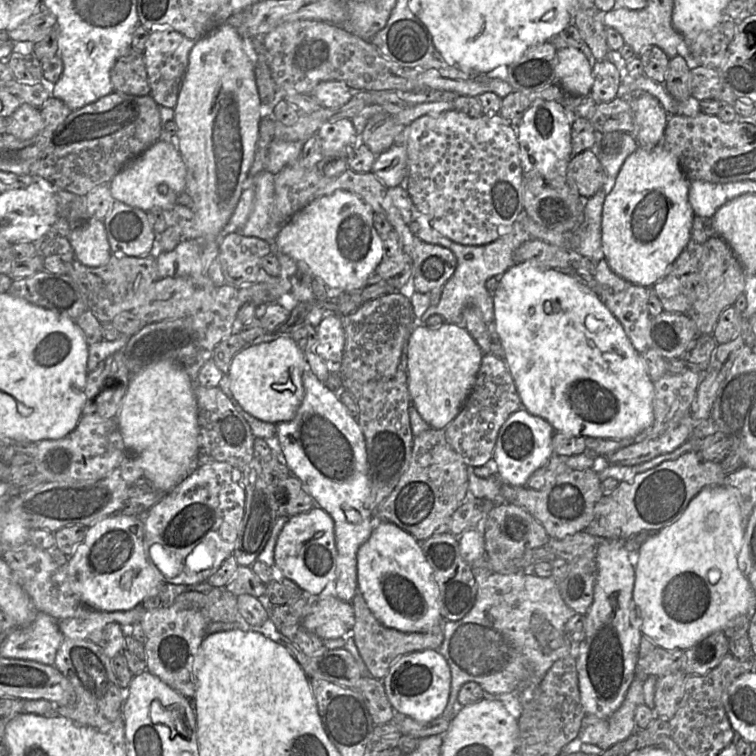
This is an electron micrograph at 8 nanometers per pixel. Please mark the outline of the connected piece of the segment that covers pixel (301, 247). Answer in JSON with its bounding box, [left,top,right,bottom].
[276,190,387,291]

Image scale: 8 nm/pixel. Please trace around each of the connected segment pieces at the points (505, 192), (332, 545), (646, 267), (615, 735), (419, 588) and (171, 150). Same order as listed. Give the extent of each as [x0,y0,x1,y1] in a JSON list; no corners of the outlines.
[[397,110,524,245],[274,505,337,596],[602,145,695,288],[578,676,645,751],[357,520,442,632],[109,139,186,212]]

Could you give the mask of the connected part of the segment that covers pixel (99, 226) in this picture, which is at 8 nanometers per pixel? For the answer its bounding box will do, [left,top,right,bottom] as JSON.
[67,218,111,267]

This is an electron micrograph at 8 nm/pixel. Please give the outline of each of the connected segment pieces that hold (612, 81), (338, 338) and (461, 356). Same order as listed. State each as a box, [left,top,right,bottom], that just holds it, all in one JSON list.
[[590,60,620,103],[316,313,345,367],[408,319,483,430]]

